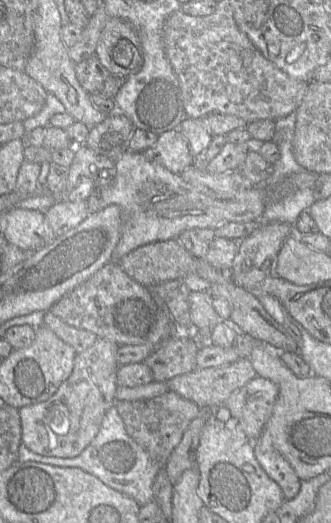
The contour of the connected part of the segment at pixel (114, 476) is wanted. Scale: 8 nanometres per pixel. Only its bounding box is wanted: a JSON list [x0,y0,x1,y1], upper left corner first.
[18,405,164,507]

